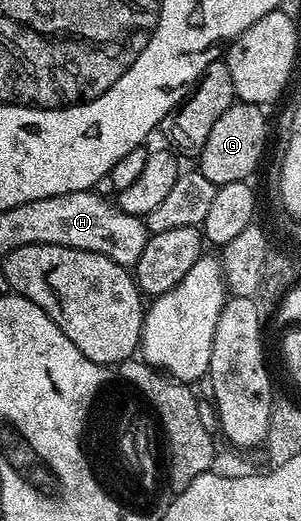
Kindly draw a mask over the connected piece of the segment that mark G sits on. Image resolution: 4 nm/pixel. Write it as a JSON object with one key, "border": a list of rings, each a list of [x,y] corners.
{"border":[[[235,102],[218,117],[214,129],[210,129],[210,137],[206,137],[206,145],[198,152],[198,170],[206,181],[215,183],[217,187],[234,181],[248,181],[260,167],[264,159],[264,150],[268,147],[268,119],[264,116],[265,108],[259,103]]]}

